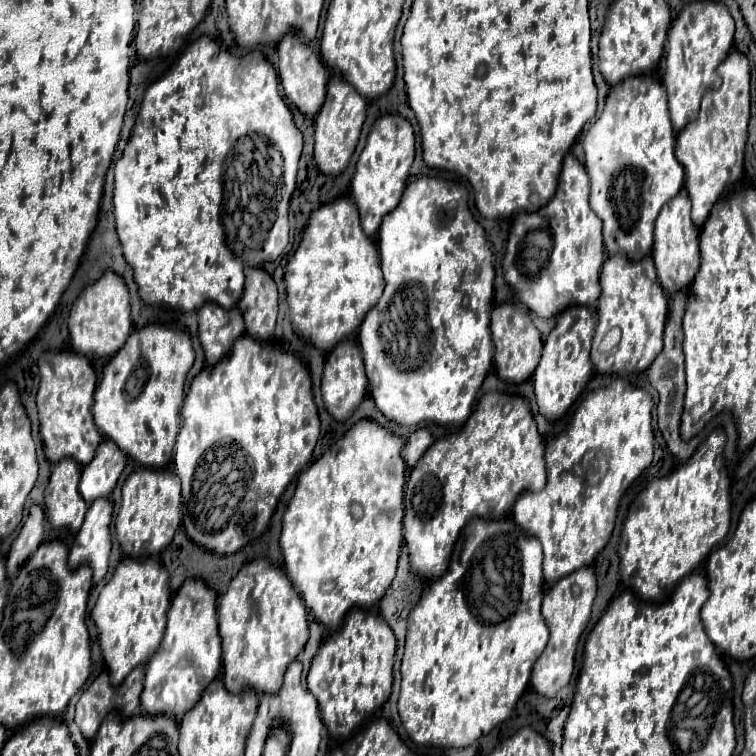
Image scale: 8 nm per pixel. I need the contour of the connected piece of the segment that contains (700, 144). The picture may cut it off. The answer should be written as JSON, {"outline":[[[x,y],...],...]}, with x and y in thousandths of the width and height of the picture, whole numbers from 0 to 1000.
{"outline":[[[967,67],[964,75],[956,81],[956,86],[951,89],[951,102],[954,102],[954,115],[935,120],[935,126],[927,134],[927,147],[925,155],[919,160],[914,160],[898,179],[896,179],[896,194],[893,194],[893,205],[898,210],[898,216],[906,224],[906,250],[909,258],[914,263],[914,290],[922,300],[927,300],[943,271],[962,255],[962,247],[970,250],[978,237],[983,234],[983,208],[985,208],[985,189],[988,189],[988,163],[991,163],[991,83],[985,78],[985,73],[980,73],[978,67]]]}

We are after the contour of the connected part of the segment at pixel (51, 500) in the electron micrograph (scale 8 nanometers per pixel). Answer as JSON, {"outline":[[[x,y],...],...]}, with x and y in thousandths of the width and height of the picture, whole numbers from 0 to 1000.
{"outline":[[[83,607],[81,612],[75,612],[70,618],[70,626],[67,626],[67,634],[65,634],[65,642],[60,647],[60,671],[62,671],[62,687],[65,687],[65,694],[70,700],[91,700],[94,705],[102,705],[107,700],[107,692],[110,692],[110,684],[112,684],[112,676],[115,676],[115,665],[112,660],[104,655],[102,649],[102,642],[104,642],[104,628],[107,628],[107,620],[102,618],[102,612],[97,607]]]}

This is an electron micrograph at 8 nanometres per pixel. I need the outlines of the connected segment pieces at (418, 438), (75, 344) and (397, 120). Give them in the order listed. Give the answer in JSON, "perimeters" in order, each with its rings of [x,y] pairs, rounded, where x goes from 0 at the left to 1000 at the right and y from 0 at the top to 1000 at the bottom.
{"perimeters":[[[[552,567],[546,570],[538,581],[536,581],[536,591],[533,591],[533,607],[538,612],[538,618],[546,618],[557,602],[567,594],[567,589],[573,586],[573,578],[565,567]]],[[[142,358],[128,374],[112,380],[91,414],[94,459],[104,470],[149,472],[165,456],[165,448],[171,446],[173,435],[176,435],[176,425],[173,425],[171,385],[163,369],[149,358]]],[[[509,152],[499,157],[493,165],[485,192],[478,200],[478,208],[472,213],[472,224],[464,239],[464,261],[472,271],[472,279],[478,284],[478,300],[483,311],[496,313],[504,290],[525,274],[530,266],[530,258],[538,247],[541,237],[541,221],[549,210],[549,179],[544,163],[530,152]]]]}

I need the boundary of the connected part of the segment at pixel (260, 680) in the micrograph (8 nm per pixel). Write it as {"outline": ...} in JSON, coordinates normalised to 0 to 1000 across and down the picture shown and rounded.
{"outline":[[[337,739],[327,747],[319,750],[319,755],[308,763],[308,769],[303,771],[298,787],[292,790],[290,795],[290,806],[287,806],[287,816],[290,816],[290,840],[295,845],[295,903],[298,909],[303,909],[303,914],[319,914],[319,909],[329,909],[332,914],[340,914],[340,917],[366,917],[372,911],[372,903],[374,903],[374,893],[377,893],[377,885],[385,874],[393,872],[393,866],[401,861],[403,851],[406,851],[406,843],[409,843],[409,832],[406,832],[406,806],[403,806],[403,798],[401,792],[396,790],[396,784],[388,779],[385,769],[377,763],[377,755],[369,753],[369,750],[361,750],[353,739]]]}

